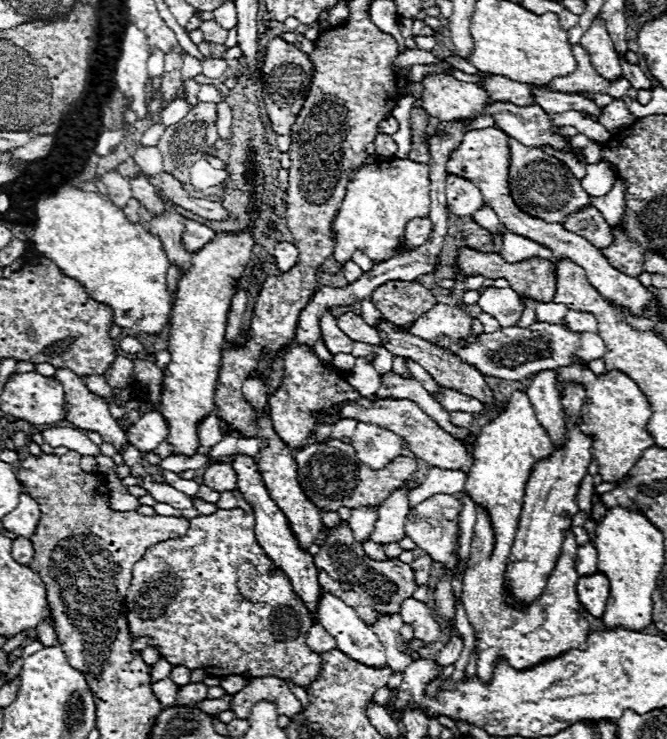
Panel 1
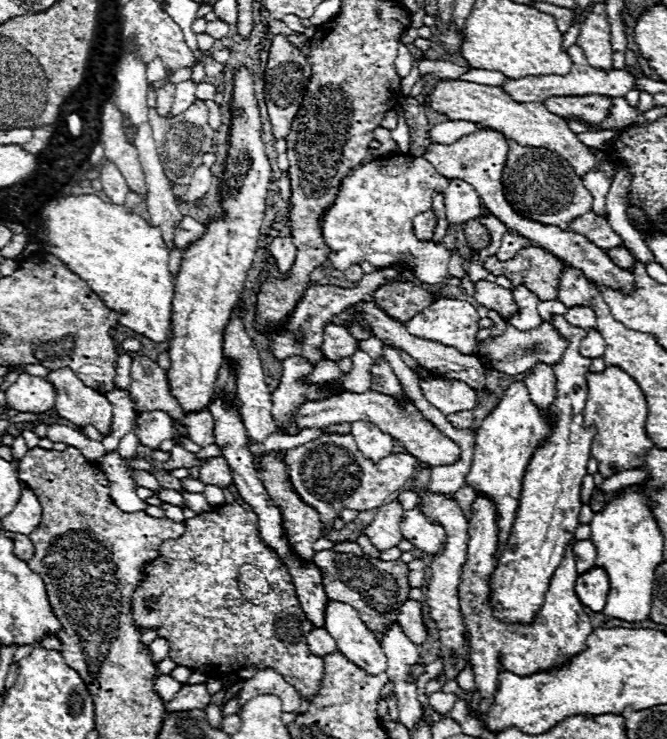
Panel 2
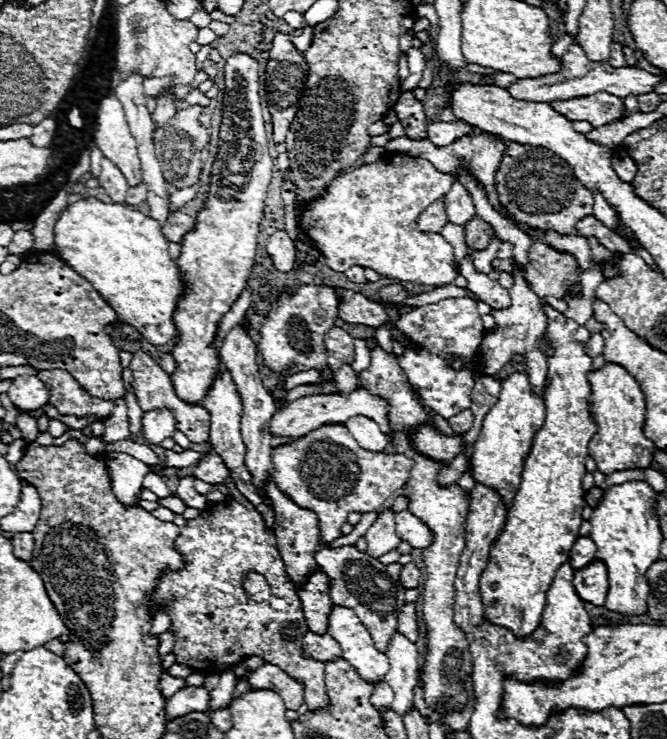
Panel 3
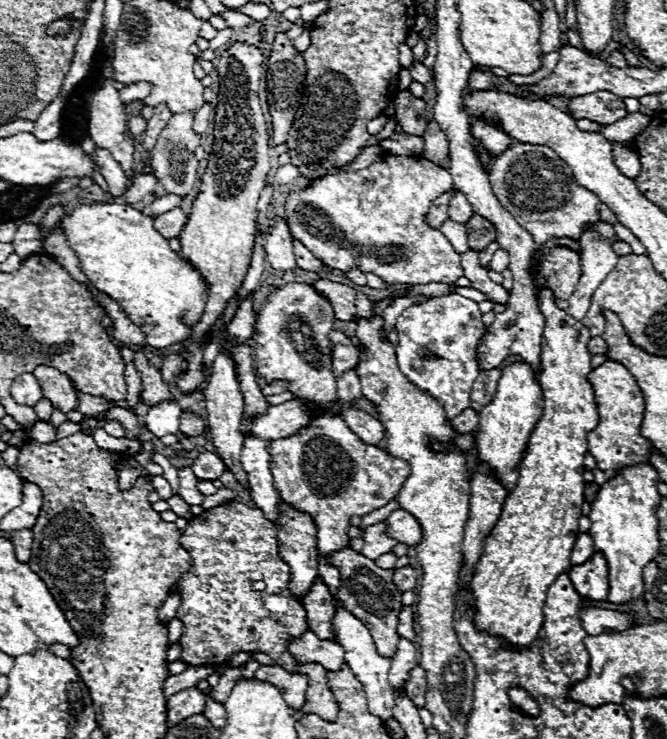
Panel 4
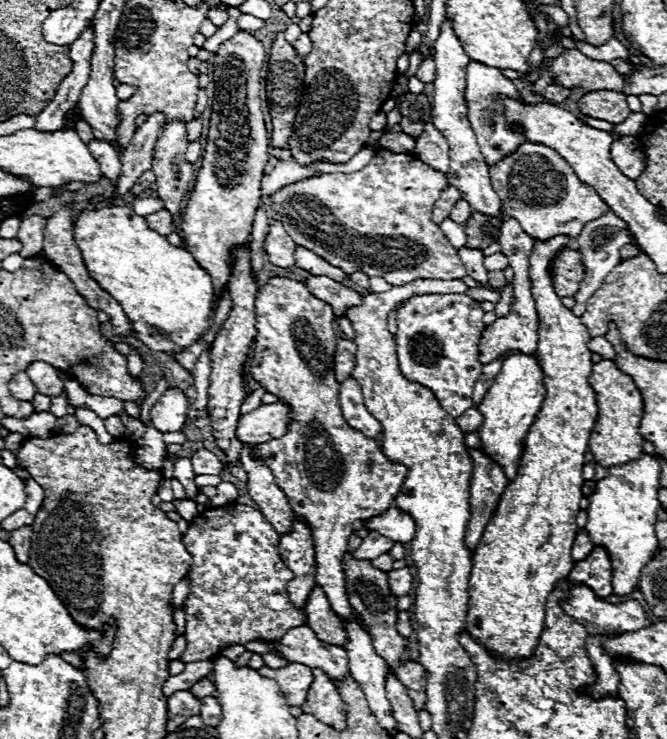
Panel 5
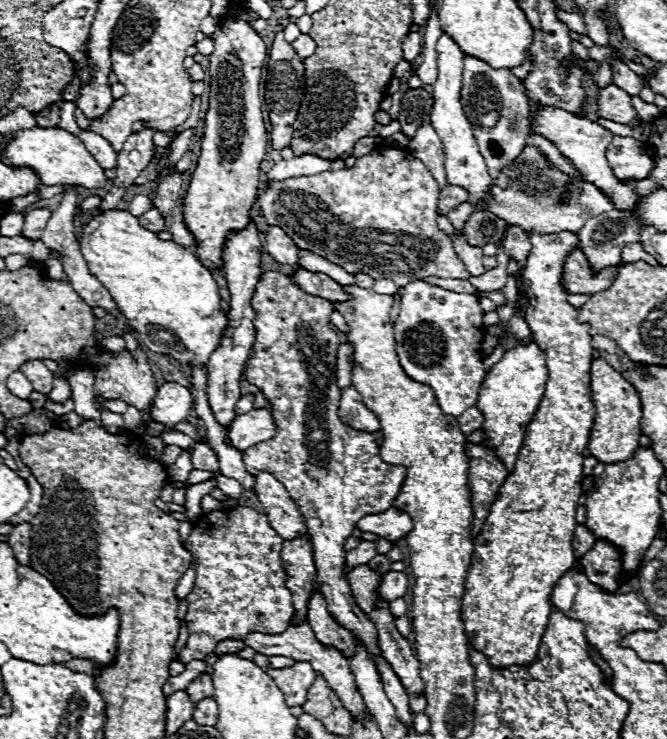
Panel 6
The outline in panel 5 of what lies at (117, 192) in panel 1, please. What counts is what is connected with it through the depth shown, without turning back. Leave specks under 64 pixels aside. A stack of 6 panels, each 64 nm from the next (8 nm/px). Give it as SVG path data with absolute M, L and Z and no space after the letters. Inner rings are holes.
M92 138L92 140L88 142L88 148L90 148L92 156L98 160L102 174L104 174L112 184L116 184L118 174L120 174L120 158L118 158L118 152L116 152L108 142L98 140L98 138Z

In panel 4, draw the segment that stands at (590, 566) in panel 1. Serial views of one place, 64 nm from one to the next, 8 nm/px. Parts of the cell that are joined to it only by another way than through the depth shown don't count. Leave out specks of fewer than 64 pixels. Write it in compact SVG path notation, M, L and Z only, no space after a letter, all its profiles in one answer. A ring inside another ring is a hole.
M580 532L578 538L576 538L576 544L574 544L574 548L572 548L572 556L570 556L572 566L576 566L576 564L584 564L594 552L596 552L596 550L594 550L592 538L590 538L588 534Z

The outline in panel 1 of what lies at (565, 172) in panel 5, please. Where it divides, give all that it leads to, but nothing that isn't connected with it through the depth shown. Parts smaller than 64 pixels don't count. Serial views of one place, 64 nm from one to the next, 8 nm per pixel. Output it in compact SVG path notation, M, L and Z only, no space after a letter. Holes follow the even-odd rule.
M514 138L510 140L508 186L512 192L512 200L522 212L528 212L534 218L542 218L548 224L564 224L566 216L578 212L578 208L590 206L590 194L580 186L580 180L570 172L570 168L564 162L538 148L522 146Z

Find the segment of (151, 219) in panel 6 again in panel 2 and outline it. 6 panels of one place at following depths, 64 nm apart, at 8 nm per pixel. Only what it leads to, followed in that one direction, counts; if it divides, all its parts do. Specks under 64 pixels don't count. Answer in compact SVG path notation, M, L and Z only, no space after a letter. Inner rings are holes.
M184 216L184 220L178 224L178 228L176 228L176 234L174 234L174 244L180 248L180 250L184 250L186 248L186 244L190 244L190 242L194 242L194 240L198 240L202 234L206 232L206 228L200 224L200 222L196 222L194 218L190 218L190 216Z

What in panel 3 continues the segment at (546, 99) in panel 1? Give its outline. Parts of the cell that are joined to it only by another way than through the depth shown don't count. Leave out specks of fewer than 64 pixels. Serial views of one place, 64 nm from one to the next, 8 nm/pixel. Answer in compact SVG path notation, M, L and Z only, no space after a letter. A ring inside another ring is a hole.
M598 92L594 96L582 96L574 100L550 102L562 116L570 120L586 120L594 128L616 122L624 114L624 104L618 96L610 96L608 92Z

